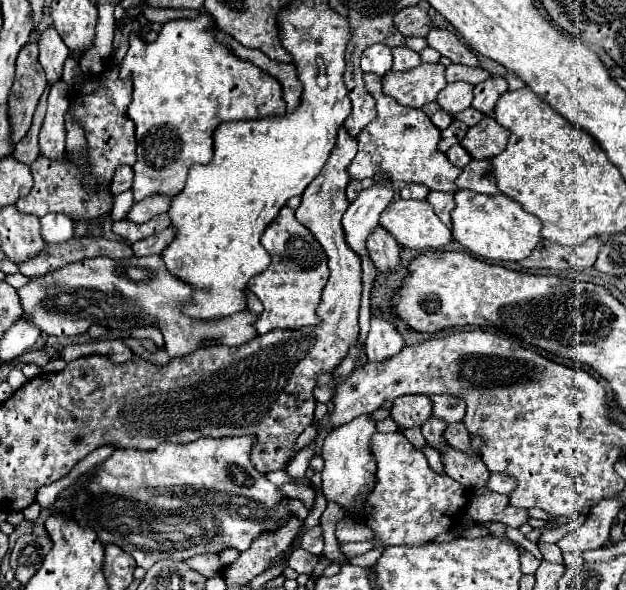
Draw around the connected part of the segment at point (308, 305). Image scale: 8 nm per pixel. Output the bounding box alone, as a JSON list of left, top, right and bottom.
[248,206,330,334]

